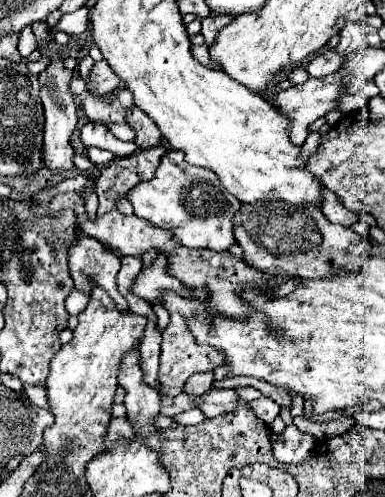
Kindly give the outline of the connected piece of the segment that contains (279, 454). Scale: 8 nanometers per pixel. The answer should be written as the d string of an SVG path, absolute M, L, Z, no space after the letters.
M288 425L282 431L282 439L284 443L272 443L272 451L274 451L274 457L286 465L304 463L316 441L314 437L298 431L296 425Z

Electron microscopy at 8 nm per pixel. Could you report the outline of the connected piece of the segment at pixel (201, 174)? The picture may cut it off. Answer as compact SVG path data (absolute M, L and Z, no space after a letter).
M168 151L156 171L156 177L132 189L128 199L138 217L172 231L174 241L184 247L228 251L236 243L232 217L240 211L242 203L220 187L220 181L212 171L186 163L182 151Z

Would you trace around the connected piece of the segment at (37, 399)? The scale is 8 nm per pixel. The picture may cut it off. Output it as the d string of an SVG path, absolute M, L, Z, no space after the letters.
M24 387L26 395L30 397L30 401L42 409L50 409L50 403L48 403L48 395L46 395L46 389L44 387Z

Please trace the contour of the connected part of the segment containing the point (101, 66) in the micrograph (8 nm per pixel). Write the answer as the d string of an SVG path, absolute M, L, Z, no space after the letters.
M106 59L94 63L92 73L90 73L90 89L94 93L110 93L116 87L120 87L122 79L116 77L116 73L112 71L112 67L108 65Z

